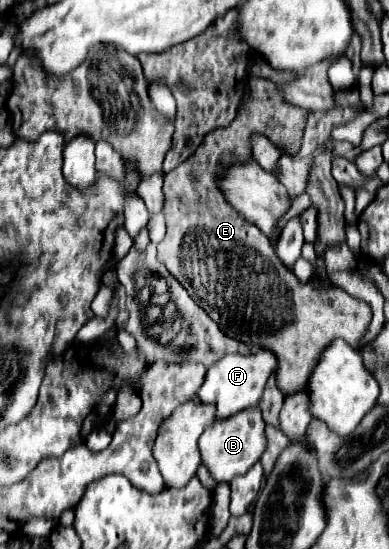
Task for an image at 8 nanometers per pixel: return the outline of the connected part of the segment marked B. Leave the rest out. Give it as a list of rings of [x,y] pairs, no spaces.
[[[250,407],[248,411],[240,411],[228,419],[214,421],[200,437],[198,449],[202,457],[202,465],[206,465],[208,473],[216,483],[230,483],[234,477],[244,475],[248,467],[252,467],[266,449],[264,421],[258,407]]]

